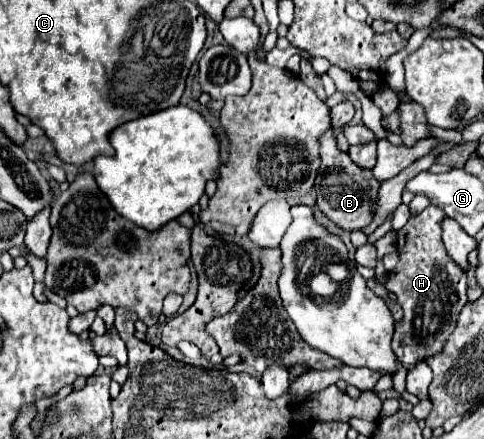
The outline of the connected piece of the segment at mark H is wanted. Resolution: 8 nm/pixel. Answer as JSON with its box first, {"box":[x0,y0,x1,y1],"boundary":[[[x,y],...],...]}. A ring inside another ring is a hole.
{"box":[385,205,467,371],"boundary":[[[429,205],[425,211],[413,215],[401,231],[397,231],[399,263],[387,275],[385,287],[397,295],[397,303],[405,311],[403,319],[395,323],[393,351],[407,371],[419,361],[443,351],[445,341],[457,327],[461,307],[467,303],[467,275],[449,261],[441,241],[443,219],[445,211],[437,209],[437,205]]]}

